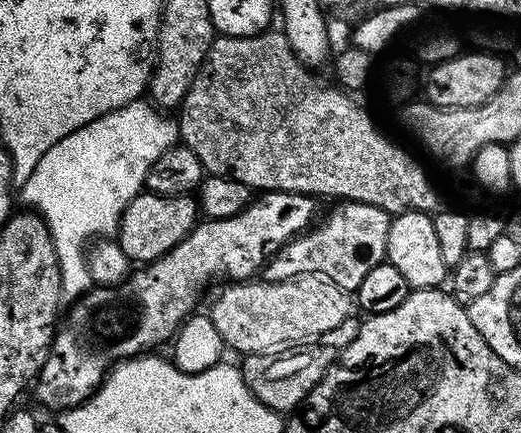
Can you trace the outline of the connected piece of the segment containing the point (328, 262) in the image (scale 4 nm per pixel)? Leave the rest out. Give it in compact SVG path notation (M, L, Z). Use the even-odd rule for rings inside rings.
M338 201L326 215L326 220L315 222L310 230L284 244L266 264L267 280L295 279L298 275L321 275L331 279L347 293L357 292L360 281L371 269L386 259L388 229L392 216L376 205Z

